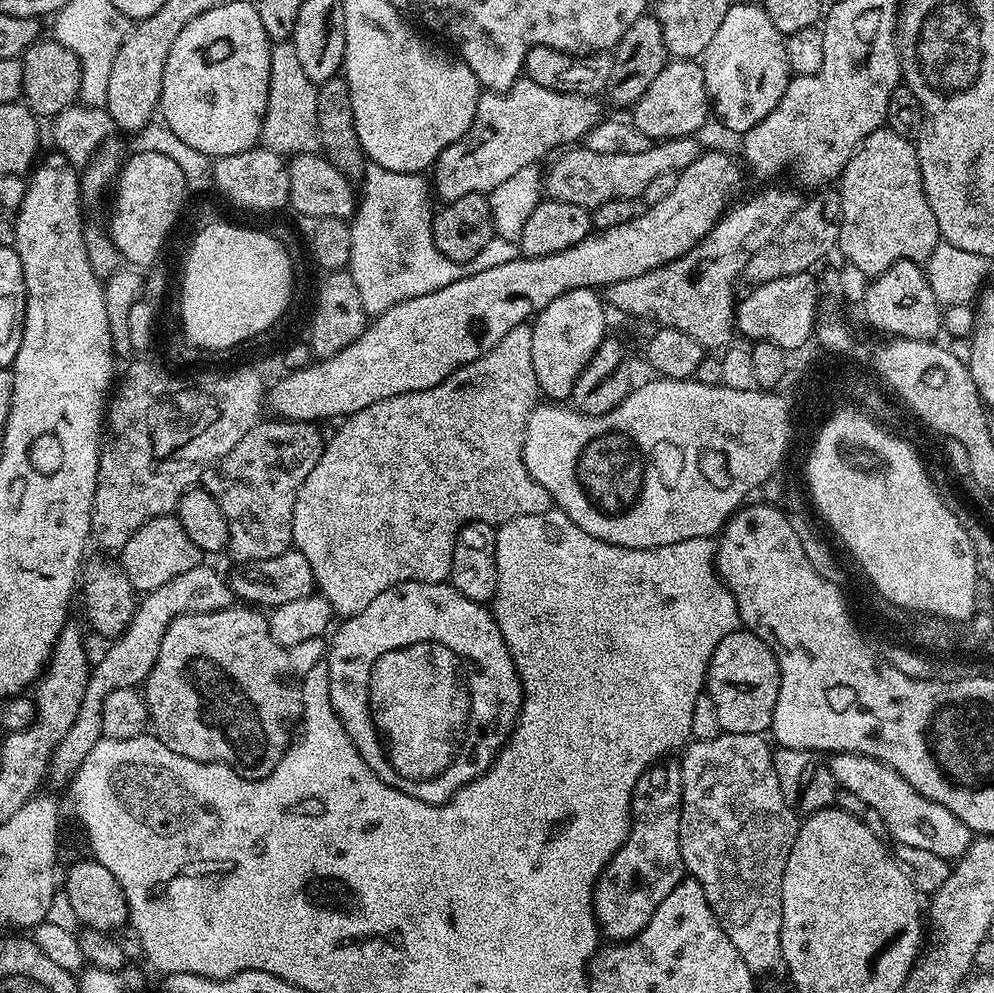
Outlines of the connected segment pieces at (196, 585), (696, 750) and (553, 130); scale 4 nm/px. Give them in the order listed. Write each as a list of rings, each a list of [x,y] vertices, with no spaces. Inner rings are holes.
[[[200,563],[194,570],[186,570],[186,574],[180,574],[178,578],[172,578],[166,586],[160,586],[158,590],[147,593],[137,603],[134,618],[130,618],[130,626],[122,635],[115,637],[112,644],[104,652],[100,661],[95,661],[91,669],[86,694],[80,703],[78,718],[74,718],[74,726],[66,730],[66,738],[58,742],[56,749],[52,751],[52,760],[48,763],[47,779],[56,784],[67,785],[75,776],[78,766],[86,762],[86,754],[94,750],[94,746],[104,736],[102,730],[102,714],[104,713],[104,700],[114,690],[126,690],[143,685],[147,680],[154,662],[158,658],[158,650],[162,646],[162,638],[174,622],[182,614],[191,612],[213,612],[223,608],[233,607],[234,597],[232,585],[220,572],[207,568],[207,563]]]
[[[733,732],[709,740],[693,739],[683,749],[684,757],[680,760],[678,801],[680,849],[687,875],[702,886],[710,910],[714,910],[722,930],[726,930],[726,938],[734,942],[734,950],[742,954],[742,962],[753,974],[772,972],[782,964],[782,874],[801,825],[796,811],[782,798],[778,774],[774,774],[773,749],[764,739],[763,735]]]
[[[527,78],[515,80],[505,92],[485,91],[476,107],[470,130],[466,130],[462,138],[446,146],[446,150],[442,150],[442,154],[436,159],[434,171],[431,173],[433,176],[430,176],[435,195],[437,192],[442,198],[441,201],[447,202],[475,192],[488,194],[500,183],[514,176],[518,170],[535,165],[551,148],[560,150],[583,141],[588,131],[602,119],[598,101],[599,99],[591,96],[546,90],[546,86],[538,86],[538,82]]]

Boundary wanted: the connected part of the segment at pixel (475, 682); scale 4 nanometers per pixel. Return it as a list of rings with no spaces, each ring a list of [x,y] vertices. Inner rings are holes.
[[[407,580],[401,584],[390,586],[390,590],[382,590],[374,602],[366,606],[357,616],[347,617],[344,624],[336,633],[330,636],[330,643],[326,648],[326,663],[330,678],[330,702],[342,722],[348,737],[354,742],[358,754],[390,786],[394,786],[402,794],[410,798],[418,798],[427,804],[445,804],[452,795],[462,786],[478,779],[492,765],[500,749],[508,742],[516,720],[520,717],[520,701],[522,689],[520,675],[512,664],[512,655],[508,653],[506,642],[496,625],[496,617],[485,605],[466,598],[451,583],[441,582],[427,584],[421,580]]]

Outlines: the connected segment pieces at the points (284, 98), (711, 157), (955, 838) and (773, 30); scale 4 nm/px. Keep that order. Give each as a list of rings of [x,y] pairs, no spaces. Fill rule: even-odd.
[[[273,43],[270,47],[270,86],[259,143],[283,158],[316,152],[320,147],[316,90],[317,85],[306,78],[298,50],[294,50],[292,43]]]
[[[705,151],[677,175],[674,190],[657,204],[645,207],[641,216],[640,213],[633,215],[632,219],[604,231],[593,230],[586,238],[582,238],[582,242],[566,250],[558,250],[558,254],[521,255],[518,260],[506,265],[491,267],[490,270],[434,290],[433,293],[422,294],[421,297],[410,298],[395,305],[375,317],[356,341],[350,342],[332,357],[317,359],[305,368],[284,374],[273,388],[271,385],[267,389],[267,407],[273,408],[276,411],[273,413],[285,420],[321,422],[320,420],[332,420],[335,416],[352,416],[358,410],[386,398],[438,386],[463,364],[469,364],[489,352],[514,326],[531,321],[564,292],[579,288],[604,290],[609,285],[646,274],[647,271],[686,254],[724,215],[739,176],[735,162],[726,153]]]
[[[837,752],[827,761],[827,765],[840,788],[850,790],[850,794],[858,794],[865,808],[878,810],[878,814],[882,814],[886,832],[905,849],[929,851],[938,858],[955,862],[972,845],[974,833],[954,814],[950,814],[946,806],[938,806],[938,802],[918,794],[918,790],[914,790],[914,786],[910,786],[898,770],[886,766],[881,760],[857,752]]]
[[[752,2],[730,9],[718,26],[718,34],[710,38],[702,57],[708,103],[715,119],[717,116],[730,131],[749,132],[778,106],[790,79],[785,39],[764,7]]]

